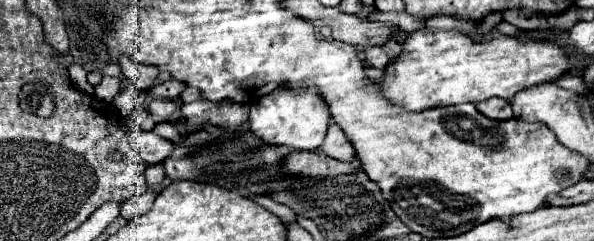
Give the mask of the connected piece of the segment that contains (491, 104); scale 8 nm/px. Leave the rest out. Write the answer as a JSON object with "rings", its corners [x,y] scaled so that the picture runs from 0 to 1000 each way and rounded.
{"rings":[[[835,402],[805,427],[801,452],[805,452],[811,477],[818,477],[822,494],[835,494],[835,502],[842,502],[842,494],[862,494],[862,485],[865,485],[862,444],[859,444],[852,419],[835,411]]]}

